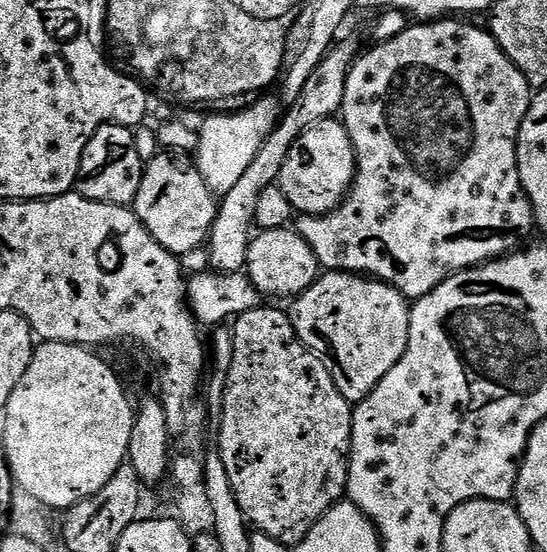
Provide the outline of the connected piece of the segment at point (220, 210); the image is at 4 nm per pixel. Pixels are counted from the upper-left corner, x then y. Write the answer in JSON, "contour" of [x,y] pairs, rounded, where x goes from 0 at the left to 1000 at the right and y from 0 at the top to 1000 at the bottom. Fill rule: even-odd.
{"contour":[[[616,76],[600,94],[590,111],[567,134],[567,143],[552,158],[545,179],[514,207],[505,230],[486,248],[479,270],[472,270],[472,284],[452,303],[450,313],[428,333],[428,342],[400,362],[395,379],[395,397],[388,402],[388,424],[380,428],[378,457],[386,489],[411,498],[426,498],[431,491],[446,491],[453,480],[453,446],[461,442],[466,382],[472,380],[472,362],[488,339],[499,337],[516,313],[516,299],[523,299],[523,277],[574,226],[590,216],[605,216],[623,207],[633,168],[633,147],[644,116],[654,105],[654,91],[644,78]]]}

